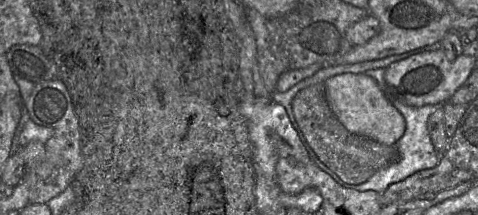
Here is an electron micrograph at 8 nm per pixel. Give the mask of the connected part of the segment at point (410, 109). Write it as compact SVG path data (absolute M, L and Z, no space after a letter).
M375 68L375 69L369 69L365 72L366 75L372 77L380 87L380 89L385 93L387 98L391 101L393 106L403 115L405 120L405 131L403 135L399 138L399 140L394 144L398 150L399 153L399 159L388 165L387 167L381 168L378 171L376 171L367 181L361 184L348 184L342 181L336 174L334 174L326 165L324 165L315 155L313 150L310 148L310 146L307 144L305 138L303 137L298 125L296 122L292 122L290 119L290 116L287 113L288 120L291 123L291 126L295 130L299 140L305 147L310 159L312 162L314 162L318 168L320 168L322 171L327 173L334 181L336 181L338 184L340 184L343 187L355 189L357 191L367 191L367 190L373 190L377 193L381 194L383 193L387 187L392 184L399 182L408 176L414 174L415 172L418 172L420 170L430 169L435 167L439 161L440 161L440 155L435 150L435 147L431 141L428 128L427 128L427 120L429 116L434 112L437 106L427 104L421 107L414 107L414 106L408 106L397 100L396 98L392 97L388 91L386 82L385 82L385 68Z

